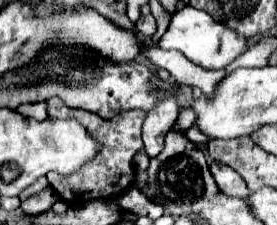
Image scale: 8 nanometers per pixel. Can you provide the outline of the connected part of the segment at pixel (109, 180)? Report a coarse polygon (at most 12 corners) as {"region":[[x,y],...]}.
{"region":[[61,98],[21,104],[35,120],[75,118],[103,144],[87,168],[47,174],[69,206],[125,192],[143,148],[143,110],[105,120]]}

